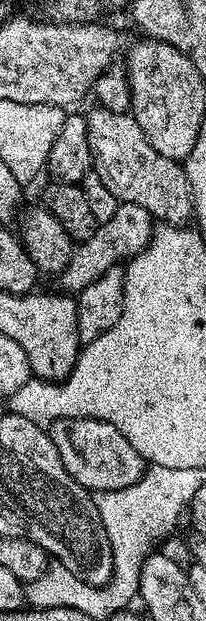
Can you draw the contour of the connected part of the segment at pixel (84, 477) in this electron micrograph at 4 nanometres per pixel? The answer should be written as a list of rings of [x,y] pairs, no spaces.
[[[76,416],[54,421],[48,428],[52,442],[60,454],[60,462],[91,493],[101,494],[112,490],[124,490],[141,478],[148,464],[142,455],[106,420],[93,420],[91,416]]]

